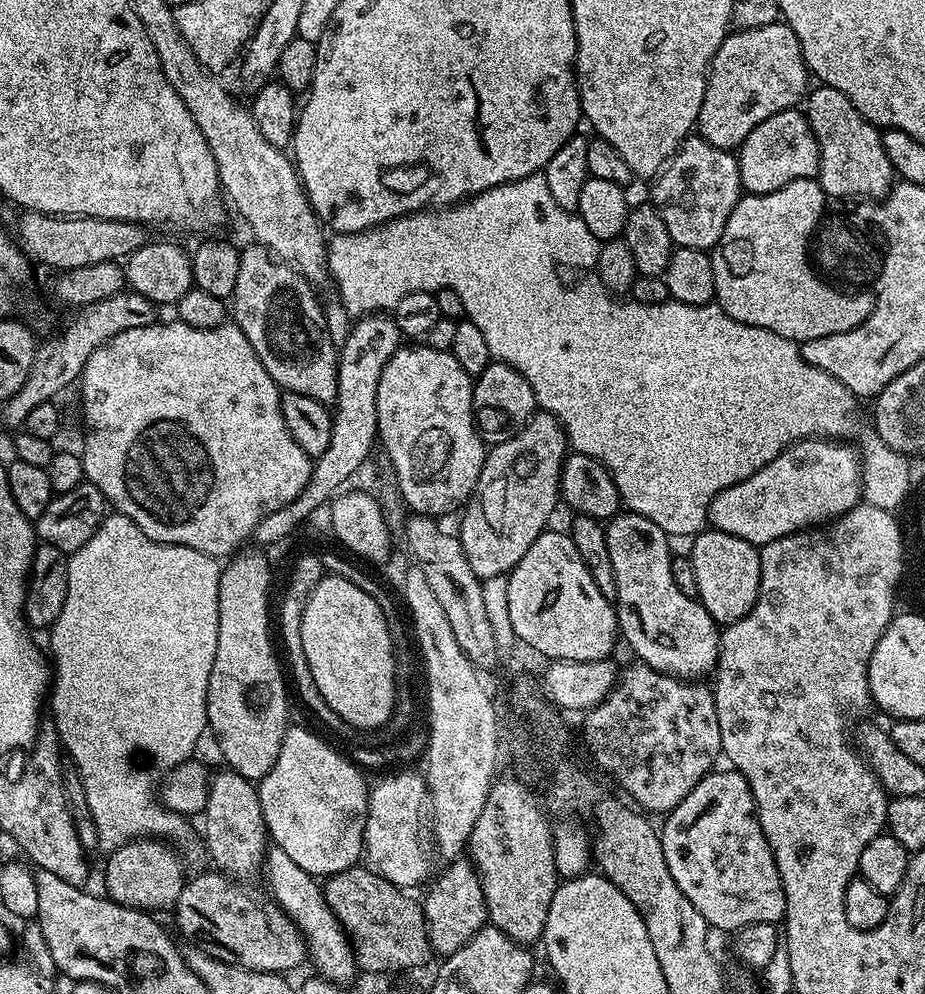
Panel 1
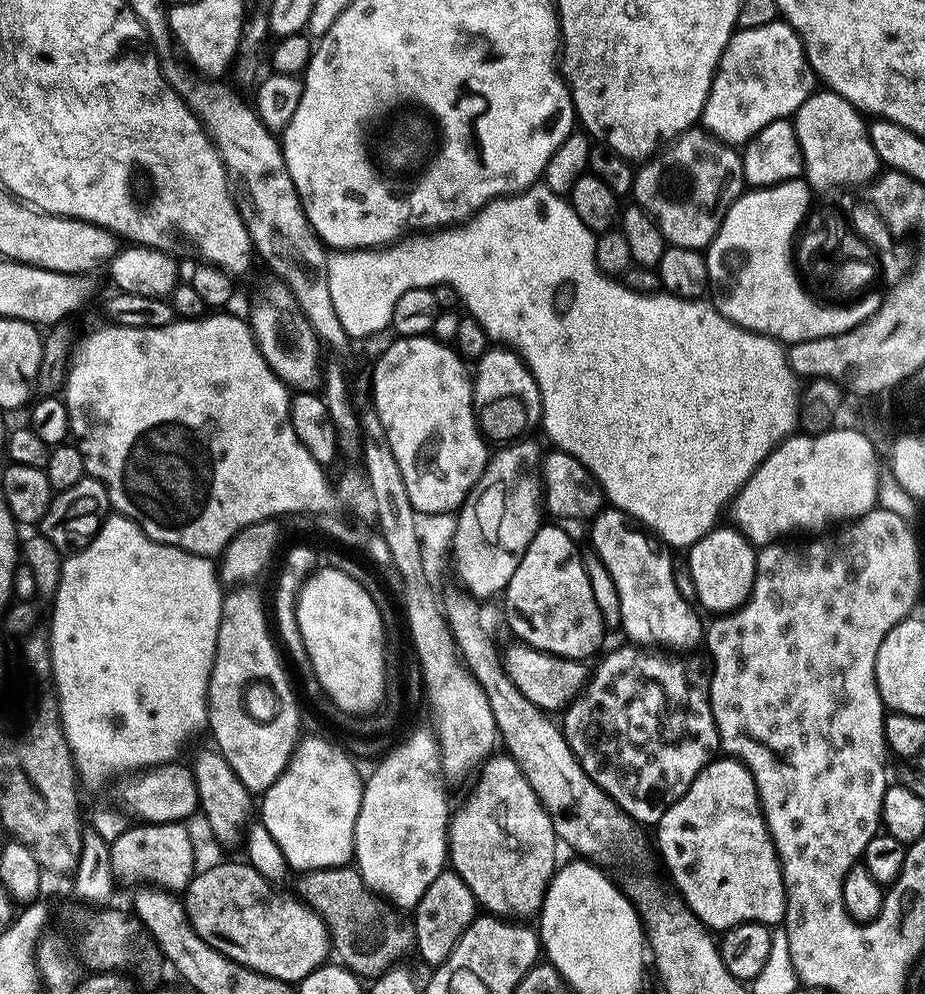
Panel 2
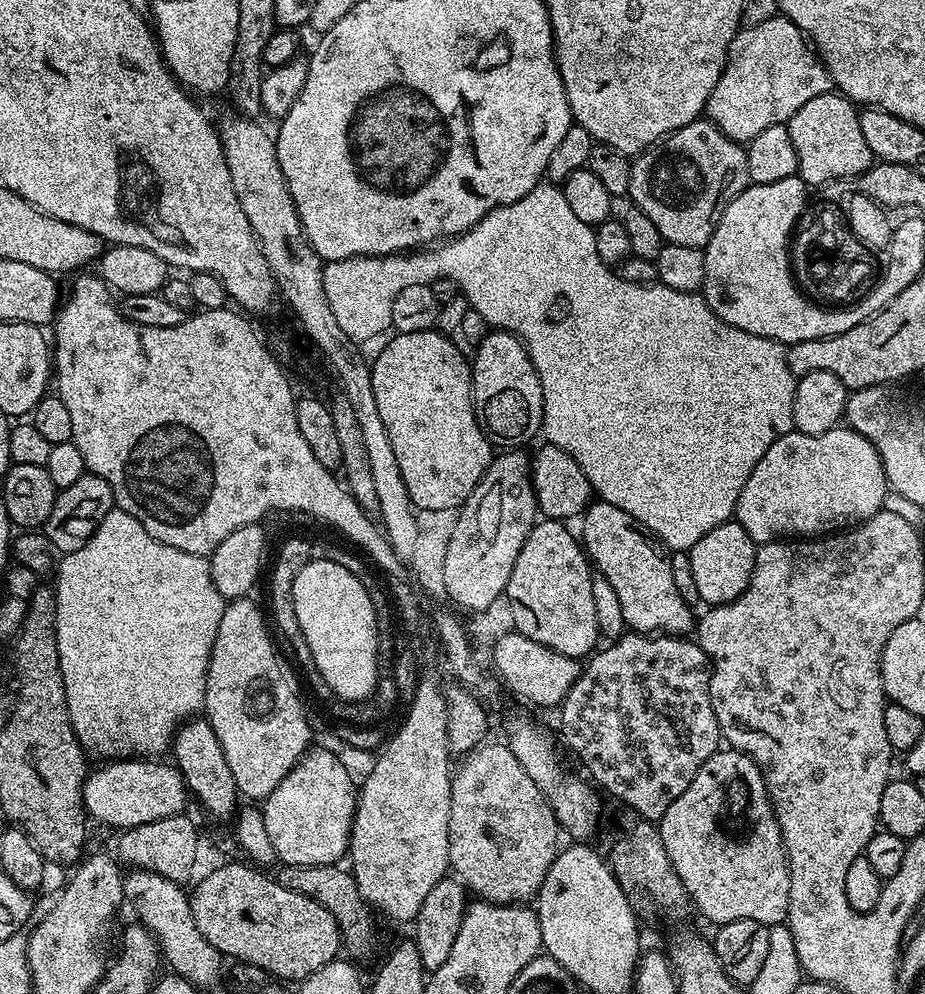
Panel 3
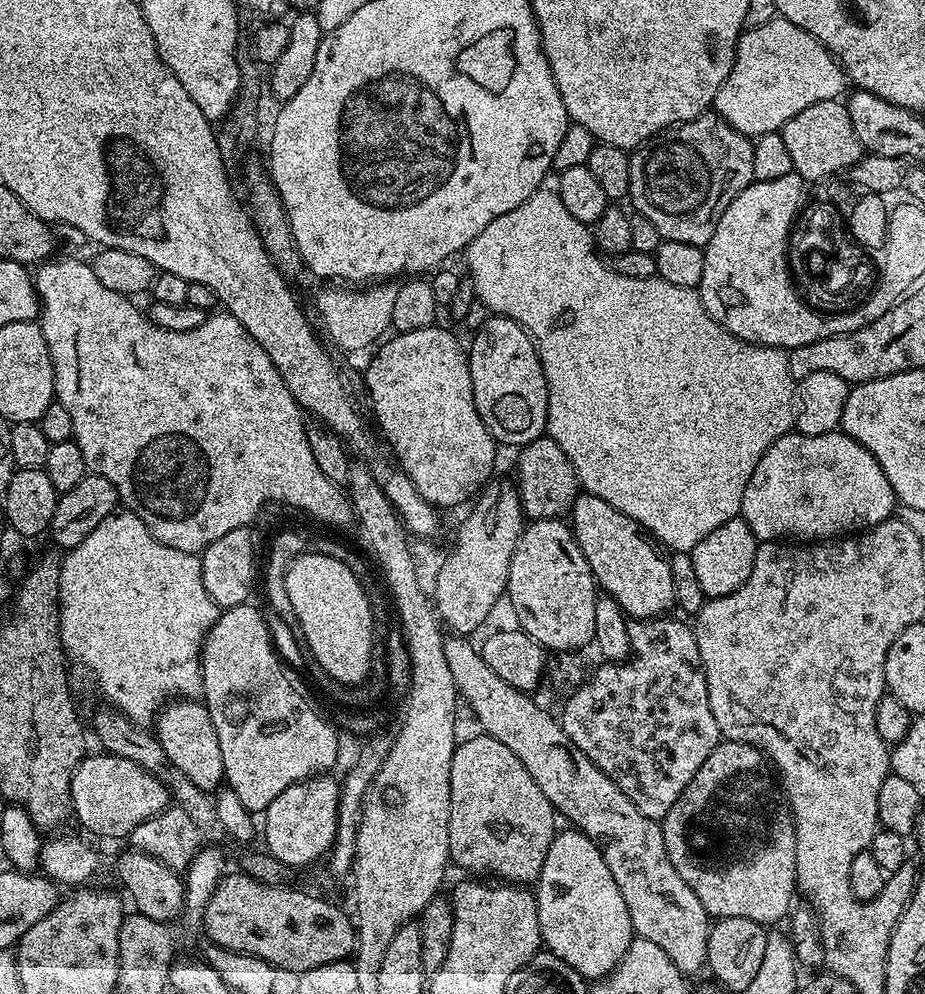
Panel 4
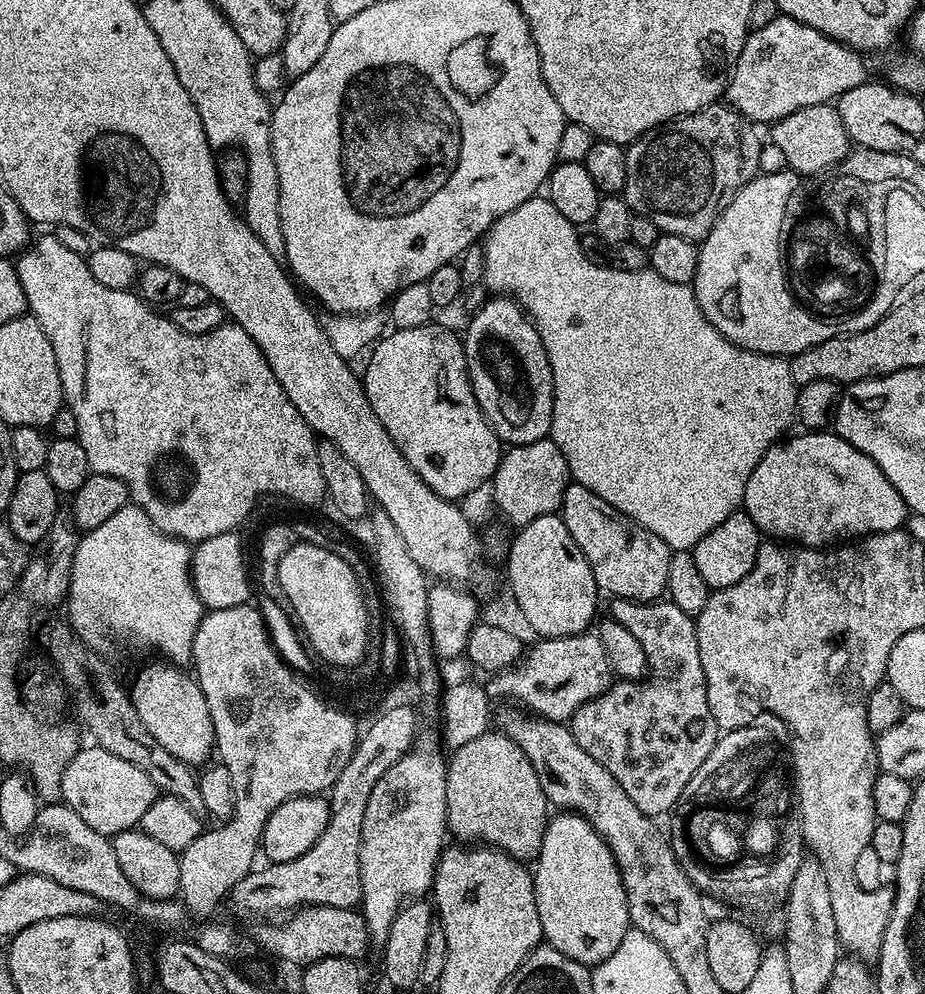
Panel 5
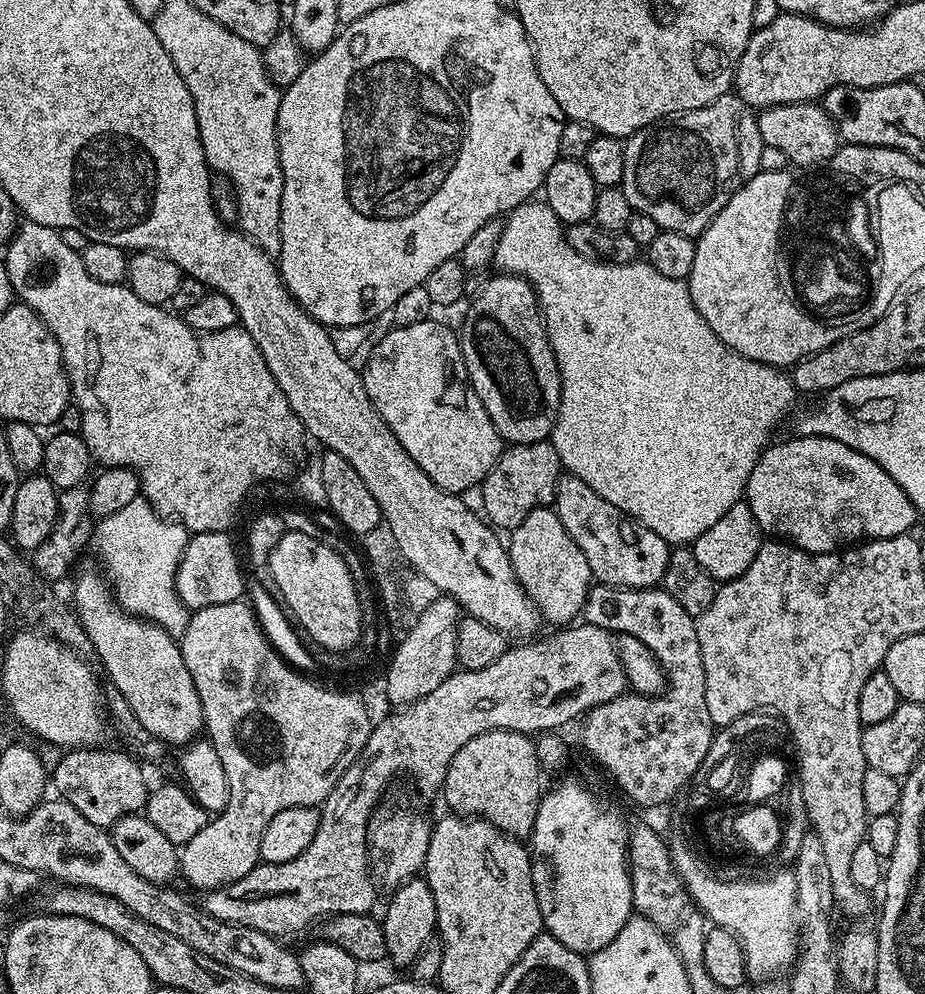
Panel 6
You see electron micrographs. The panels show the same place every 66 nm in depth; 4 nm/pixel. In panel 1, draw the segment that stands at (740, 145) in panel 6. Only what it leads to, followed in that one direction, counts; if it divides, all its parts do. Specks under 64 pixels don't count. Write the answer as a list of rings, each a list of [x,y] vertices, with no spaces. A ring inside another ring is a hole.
[[[692,134],[681,143],[680,149],[672,155],[671,160],[664,165],[651,184],[650,203],[658,210],[662,222],[666,222],[666,230],[670,230],[673,245],[712,250],[722,238],[722,230],[726,230],[726,222],[742,195],[740,161],[729,149],[710,146],[710,142],[703,140],[700,135]]]

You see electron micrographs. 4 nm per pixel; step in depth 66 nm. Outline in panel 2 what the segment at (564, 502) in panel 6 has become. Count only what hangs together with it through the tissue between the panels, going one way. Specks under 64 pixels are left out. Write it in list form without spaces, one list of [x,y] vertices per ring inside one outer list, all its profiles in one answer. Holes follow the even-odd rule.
[[[611,506],[599,512],[591,521],[590,527],[591,551],[596,552],[602,562],[606,562],[606,570],[614,580],[620,598],[619,623],[632,639],[629,641],[636,646],[647,646],[652,650],[671,650],[676,654],[691,653],[688,651],[699,644],[701,647],[706,636],[705,621],[700,621],[701,613],[690,601],[682,598],[682,594],[678,594],[678,586],[674,586],[672,573],[674,556],[664,541],[630,514]]]

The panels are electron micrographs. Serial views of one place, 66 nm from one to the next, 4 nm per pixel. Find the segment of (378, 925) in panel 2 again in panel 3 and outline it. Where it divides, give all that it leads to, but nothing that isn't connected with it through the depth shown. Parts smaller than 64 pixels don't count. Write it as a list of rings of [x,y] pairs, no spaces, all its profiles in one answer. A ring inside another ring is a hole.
[[[281,863],[276,870],[274,879],[282,886],[286,886],[286,890],[306,894],[310,898],[314,898],[314,902],[326,906],[326,910],[330,910],[330,914],[334,914],[334,918],[340,924],[340,938],[343,947],[347,951],[349,948],[353,952],[353,954],[351,953],[353,957],[364,956],[371,950],[372,924],[368,921],[370,908],[365,904],[360,888],[356,884],[356,877],[352,875],[351,871],[344,869],[343,872],[336,864],[286,863]]]

